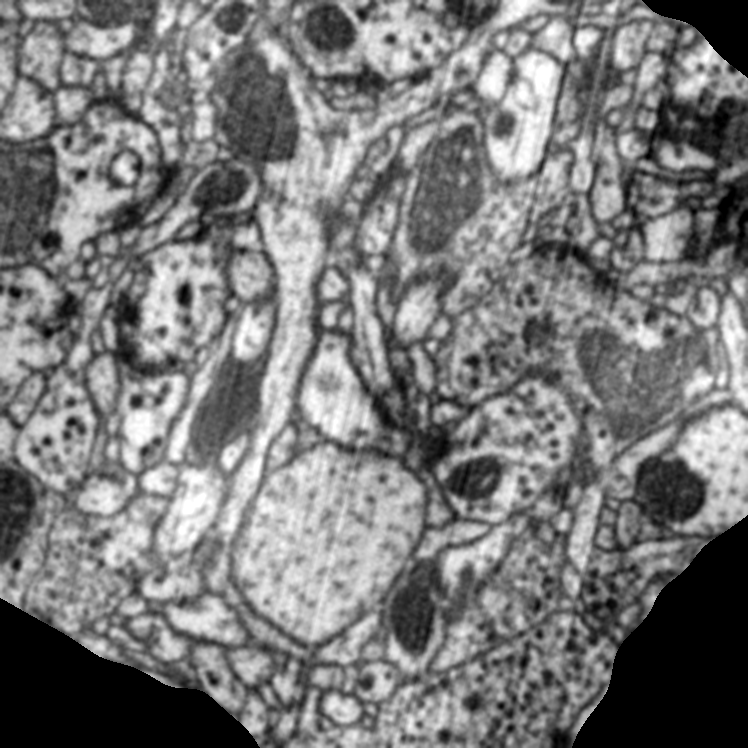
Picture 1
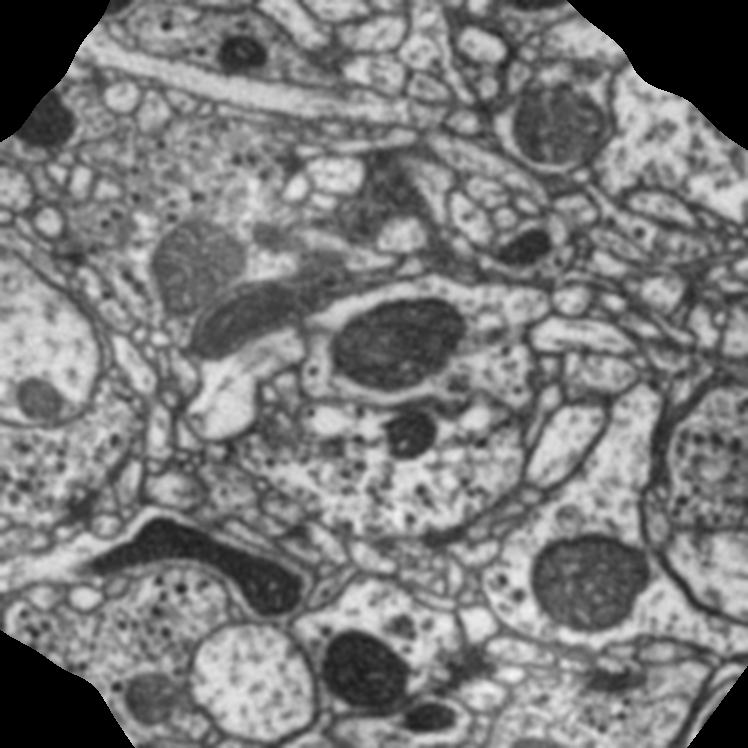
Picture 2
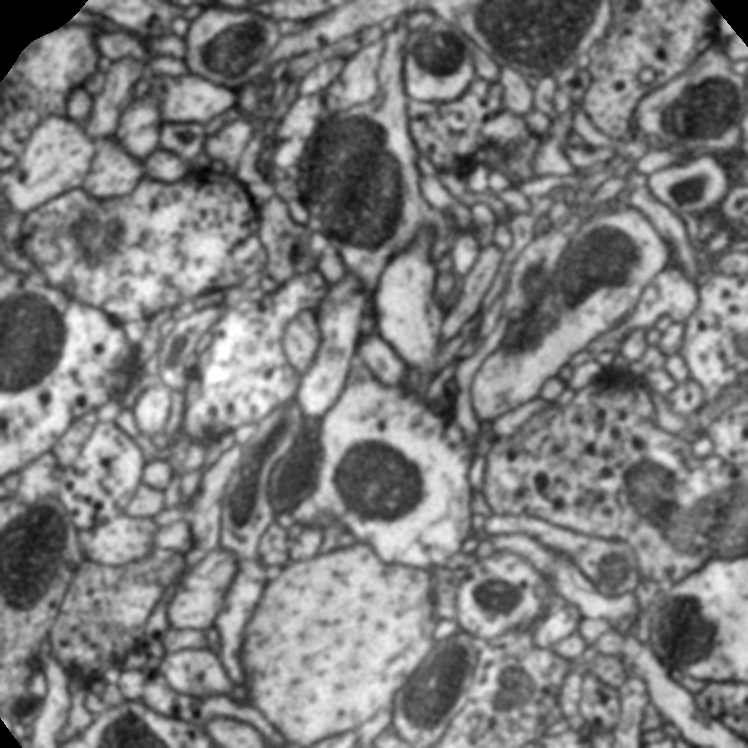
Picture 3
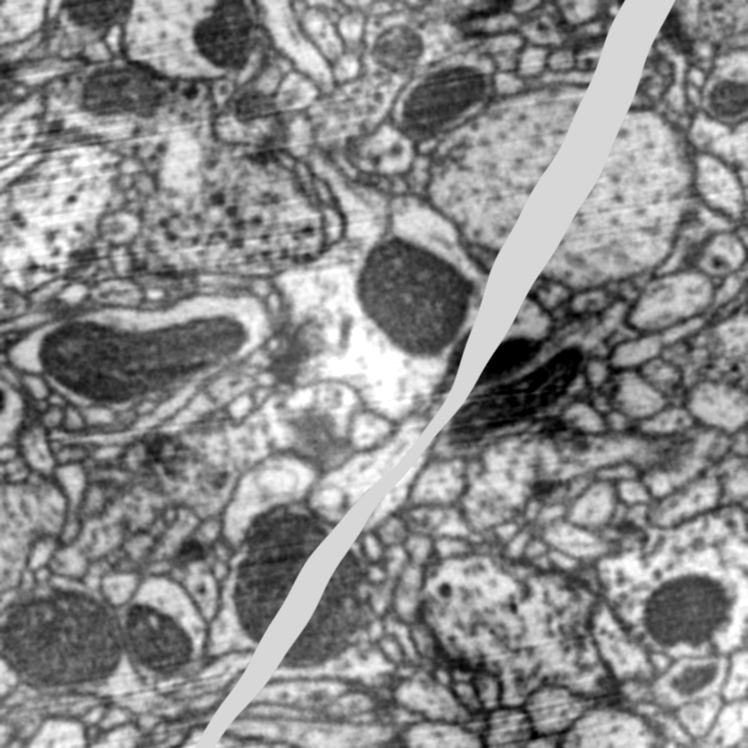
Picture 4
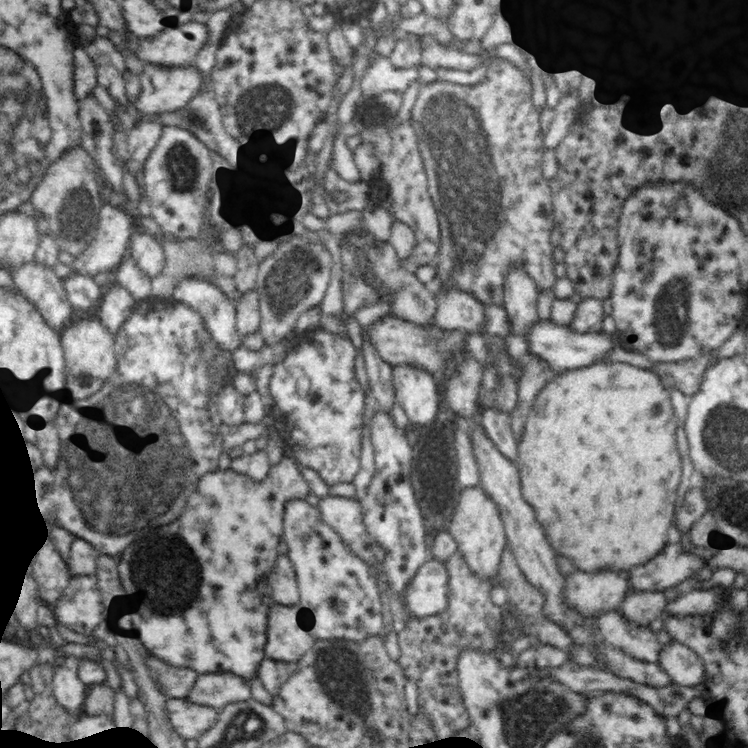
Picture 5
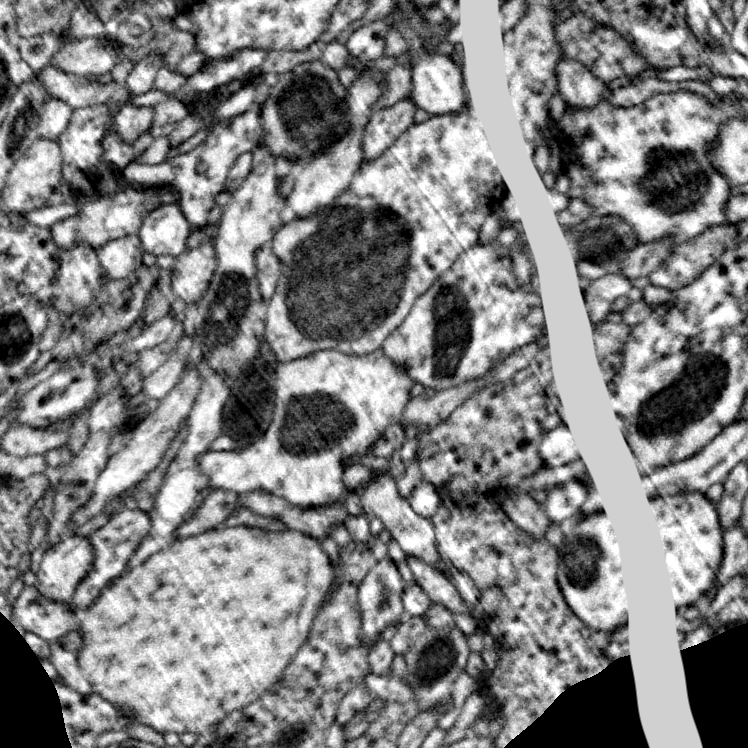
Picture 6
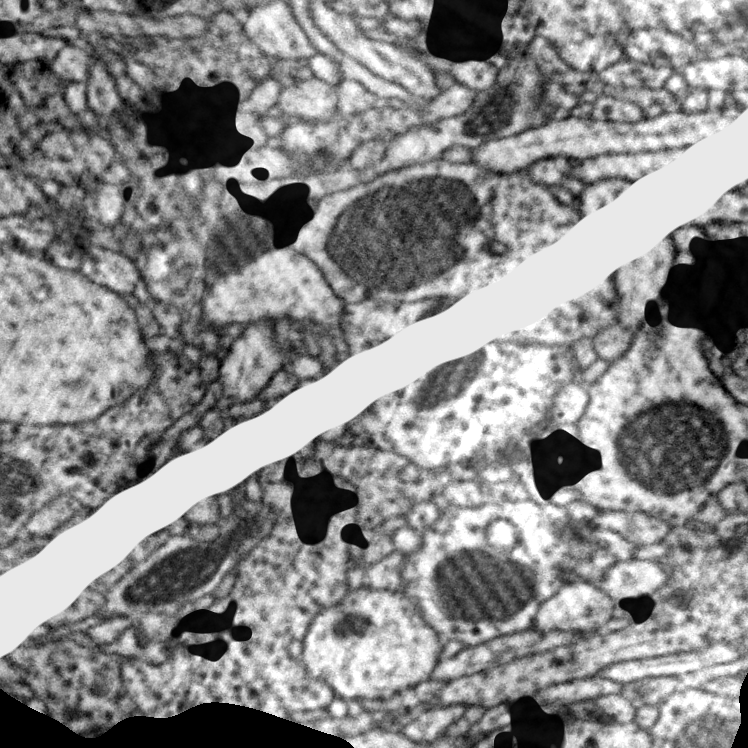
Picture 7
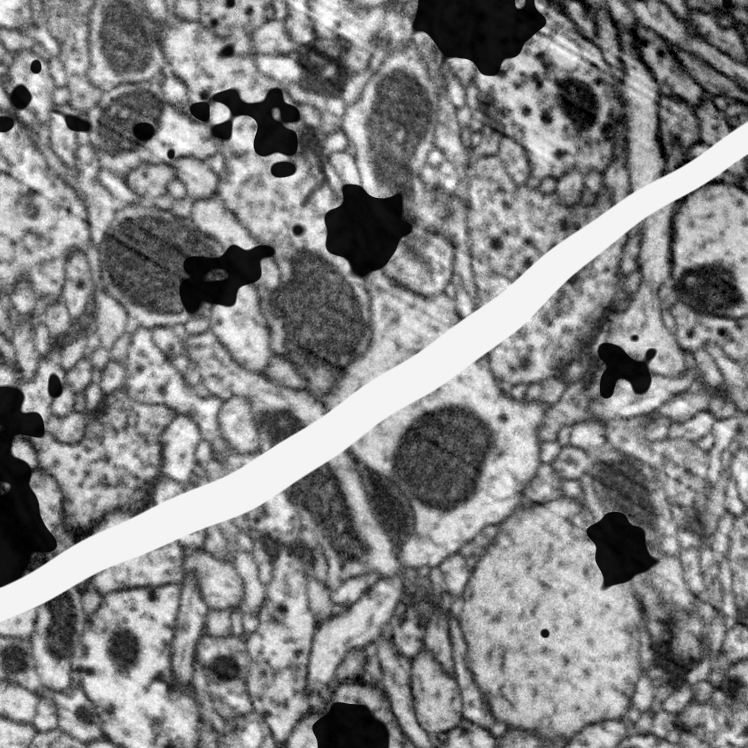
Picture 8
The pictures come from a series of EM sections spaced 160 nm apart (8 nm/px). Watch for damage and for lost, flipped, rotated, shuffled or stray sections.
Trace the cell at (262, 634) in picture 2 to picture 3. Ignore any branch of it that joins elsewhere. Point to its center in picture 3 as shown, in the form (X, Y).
(723, 622)

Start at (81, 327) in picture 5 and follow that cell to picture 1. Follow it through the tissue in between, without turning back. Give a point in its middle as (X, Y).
(29, 116)

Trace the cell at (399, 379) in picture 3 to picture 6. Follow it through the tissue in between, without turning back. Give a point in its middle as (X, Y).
(267, 264)

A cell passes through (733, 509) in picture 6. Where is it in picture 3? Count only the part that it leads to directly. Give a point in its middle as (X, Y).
(598, 465)

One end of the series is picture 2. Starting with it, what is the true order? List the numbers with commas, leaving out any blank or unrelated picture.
2, 7, 6, 8, 4, 3, 1, 5

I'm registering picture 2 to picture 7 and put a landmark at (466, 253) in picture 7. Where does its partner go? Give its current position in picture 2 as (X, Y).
(457, 384)

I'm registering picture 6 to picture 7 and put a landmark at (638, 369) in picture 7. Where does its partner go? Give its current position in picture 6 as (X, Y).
(576, 161)

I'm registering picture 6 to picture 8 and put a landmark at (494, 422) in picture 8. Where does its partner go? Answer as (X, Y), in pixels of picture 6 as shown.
(374, 454)

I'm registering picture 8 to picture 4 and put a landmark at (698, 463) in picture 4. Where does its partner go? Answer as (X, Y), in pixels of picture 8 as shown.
(267, 687)

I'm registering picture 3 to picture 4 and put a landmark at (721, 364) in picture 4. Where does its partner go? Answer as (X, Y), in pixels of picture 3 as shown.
(112, 578)

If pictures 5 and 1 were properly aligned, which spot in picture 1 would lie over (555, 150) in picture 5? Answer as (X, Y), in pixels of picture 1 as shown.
(521, 262)

